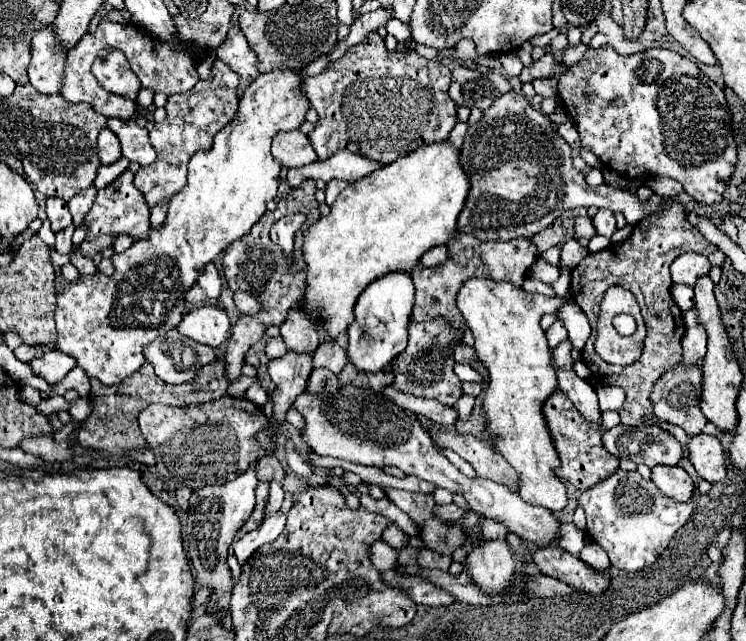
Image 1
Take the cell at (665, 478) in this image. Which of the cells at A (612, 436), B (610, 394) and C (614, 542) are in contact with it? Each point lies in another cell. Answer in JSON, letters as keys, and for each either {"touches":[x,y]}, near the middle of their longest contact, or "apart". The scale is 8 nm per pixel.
{"A":{"touches":[664,465]},"B":"apart","C":{"touches":[672,497]}}

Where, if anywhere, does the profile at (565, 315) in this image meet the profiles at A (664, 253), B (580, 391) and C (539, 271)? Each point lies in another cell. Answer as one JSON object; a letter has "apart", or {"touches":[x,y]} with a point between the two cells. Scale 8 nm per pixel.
{"A":{"touches":[587,319]},"B":"apart","C":"apart"}

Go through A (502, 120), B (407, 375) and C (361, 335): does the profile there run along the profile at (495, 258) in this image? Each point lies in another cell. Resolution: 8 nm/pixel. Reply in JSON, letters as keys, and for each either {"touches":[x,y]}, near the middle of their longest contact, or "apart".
{"A":{"touches":[490,240]},"B":{"touches":[442,320]},"C":{"touches":[414,295]}}

